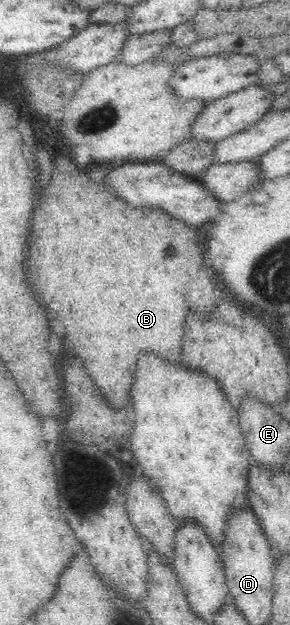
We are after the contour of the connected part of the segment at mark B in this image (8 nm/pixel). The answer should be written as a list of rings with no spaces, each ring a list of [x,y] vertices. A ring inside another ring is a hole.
[[[69,153],[59,157],[53,155],[51,159],[57,159],[57,165],[47,166],[49,175],[51,167],[55,167],[55,175],[53,183],[43,189],[39,199],[41,203],[35,207],[33,213],[27,279],[49,316],[48,326],[52,330],[64,333],[67,331],[67,337],[71,339],[67,350],[80,360],[104,401],[114,413],[126,410],[128,414],[131,413],[131,389],[139,355],[151,353],[167,363],[181,363],[185,319],[191,315],[191,311],[211,317],[219,301],[218,283],[207,279],[203,269],[204,259],[197,245],[202,243],[201,230],[181,223],[158,209],[145,207],[139,211],[131,211],[129,207],[125,207],[125,203],[113,199],[113,195],[107,193],[101,185],[89,183],[85,177],[79,177],[73,165],[75,161],[69,161],[67,157],[73,159]]]

